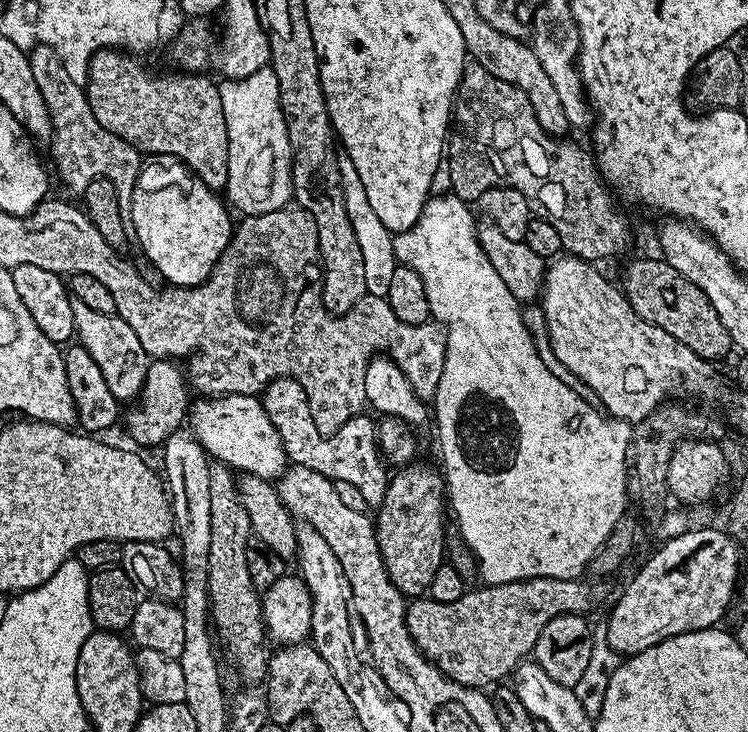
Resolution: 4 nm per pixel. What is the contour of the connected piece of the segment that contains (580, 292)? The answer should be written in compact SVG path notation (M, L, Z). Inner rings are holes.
M567 254L561 255L559 258L553 259L551 263L547 265L544 274L544 286L542 289L542 301L544 300L544 324L546 327L548 327L548 340L550 343L552 343L552 352L554 355L556 355L557 362L560 363L561 366L564 367L566 371L573 372L573 374L576 375L577 378L580 379L581 382L584 383L585 386L588 387L589 390L592 391L593 394L597 396L597 398L595 397L595 399L598 401L599 407L603 409L603 411L607 413L607 415L611 417L611 419L614 420L626 420L629 422L641 420L642 418L646 418L646 414L650 414L655 410L655 408L661 407L661 405L663 405L665 402L671 401L673 398L680 398L676 396L705 396L705 398L708 400L714 399L716 396L716 391L718 391L720 388L720 380L718 377L716 377L715 370L712 369L715 367L713 367L713 365L709 363L709 361L701 358L698 354L694 354L694 350L690 350L690 346L686 346L682 342L678 342L678 338L674 338L674 334L666 334L666 330L662 330L662 326L646 322L646 318L642 318L641 316L638 315L637 312L635 312L634 309L632 309L632 307L630 306L630 302L628 301L628 299L625 298L623 291L621 291L621 289L617 287L617 285L615 288L615 286L612 285L611 282L608 281L607 278L604 277L603 274L600 273L599 270L596 268L599 267L597 267L595 263L589 262L587 260L580 260L576 256L569 256Z

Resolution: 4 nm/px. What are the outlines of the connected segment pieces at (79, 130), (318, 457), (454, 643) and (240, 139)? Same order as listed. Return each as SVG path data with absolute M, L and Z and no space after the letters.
M36 45L31 49L28 62L52 123L52 160L56 163L61 182L70 191L83 194L87 184L94 179L109 179L114 184L122 217L131 217L132 195L142 167L142 153L130 146L130 142L118 138L118 134L110 134L110 130L98 126L98 118L94 118L88 105L87 91L81 84L74 82L70 74L66 74L66 66L62 66L58 54L54 54L50 46Z
M290 376L273 380L264 389L262 399L266 414L270 414L270 422L274 422L284 443L284 455L292 464L318 470L318 474L330 477L333 482L350 482L353 486L358 486L369 509L380 507L386 494L390 472L384 457L380 455L380 447L376 441L376 420L373 417L361 414L346 421L333 436L318 434L318 426L314 426L314 418L310 414L306 390L302 390L302 386Z
M535 576L529 580L515 580L514 582L506 582L505 584L489 584L487 586L479 586L473 590L466 590L462 594L462 598L458 598L458 602L438 602L431 598L416 598L405 607L406 627L410 630L410 638L414 638L414 642L418 646L418 650L428 659L434 667L444 676L449 676L454 682L458 682L467 688L487 689L487 684L491 680L500 680L496 682L504 682L504 680L515 673L518 665L525 663L526 658L532 656L532 648L538 642L538 634L542 634L542 626L546 626L546 622L550 622L550 618L558 618L564 612L566 614L588 614L591 608L599 602L604 596L604 588L600 582L593 582L588 578L573 578L571 580L563 580L562 578L550 578L549 576Z
M267 66L241 80L225 79L219 90L225 98L231 97L231 92L236 96L244 92L244 104L236 100L222 106L228 135L227 203L244 216L257 216L285 207L293 199L292 147L280 109L278 78Z

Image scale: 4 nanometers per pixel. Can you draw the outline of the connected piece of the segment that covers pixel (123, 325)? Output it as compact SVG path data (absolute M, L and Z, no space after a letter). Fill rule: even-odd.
M77 300L72 301L74 310L74 336L78 344L85 348L98 364L99 370L106 378L110 392L119 402L135 401L148 377L150 357L146 350L142 350L142 342L138 342L138 334L130 330L130 326L115 314L98 314L98 310L90 310L90 306Z

